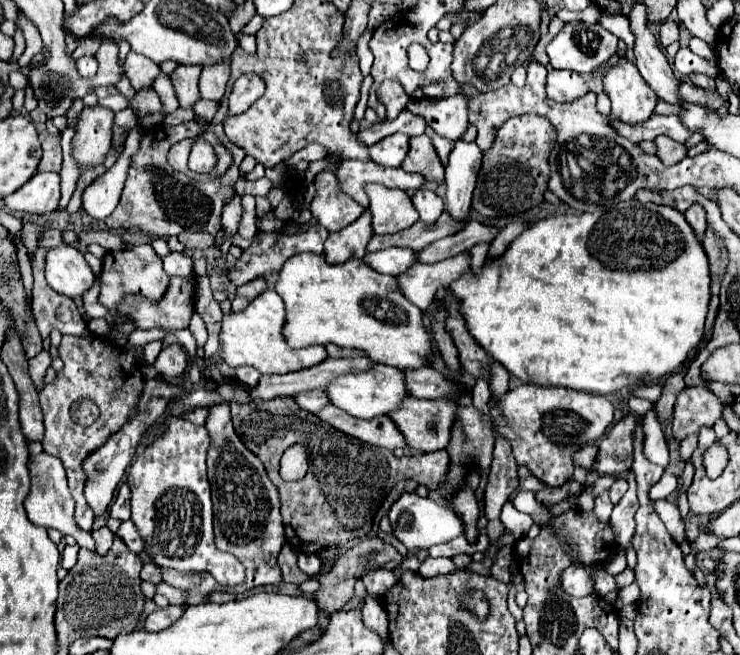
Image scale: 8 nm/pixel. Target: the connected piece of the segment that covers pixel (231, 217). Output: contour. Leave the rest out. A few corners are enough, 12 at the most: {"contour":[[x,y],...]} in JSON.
{"contour":[[241,197],[225,205],[221,225],[229,235],[241,221]]}

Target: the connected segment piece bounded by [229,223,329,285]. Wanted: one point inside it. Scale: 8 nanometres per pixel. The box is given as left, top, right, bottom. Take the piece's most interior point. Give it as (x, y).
(264, 255)

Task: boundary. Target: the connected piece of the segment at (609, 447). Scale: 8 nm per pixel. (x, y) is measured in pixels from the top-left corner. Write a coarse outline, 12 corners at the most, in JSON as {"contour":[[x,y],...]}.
{"contour":[[627,415],[599,441],[593,471],[623,475],[633,465]]}

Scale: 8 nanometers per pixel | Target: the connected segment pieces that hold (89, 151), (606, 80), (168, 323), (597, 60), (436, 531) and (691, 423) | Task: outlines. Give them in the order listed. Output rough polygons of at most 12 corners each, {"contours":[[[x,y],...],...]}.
{"contours":[[[85,107],[73,137],[81,167],[103,163],[115,113]],[[633,61],[603,71],[611,115],[649,119],[657,105]],[[197,275],[171,277],[163,299],[117,305],[139,329],[187,329]],[[565,23],[549,65],[591,73],[617,51],[601,25]],[[413,493],[389,511],[407,551],[463,533],[449,507]],[[705,385],[675,401],[673,437],[681,441],[721,419],[721,401]]]}

